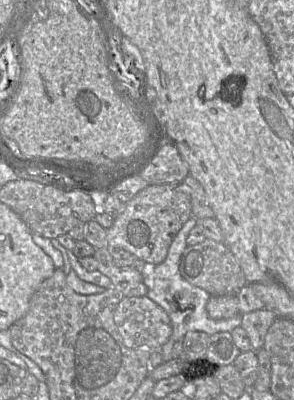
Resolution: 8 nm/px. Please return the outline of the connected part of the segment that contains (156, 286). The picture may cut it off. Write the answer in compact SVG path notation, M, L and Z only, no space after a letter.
M192 216L186 221L170 244L166 259L156 265L151 274L143 275L141 282L147 287L146 296L158 304L171 320L172 333L167 342L159 348L159 352L163 355L163 361L165 362L182 357L182 344L187 332L201 331L208 335L218 332L231 332L234 328L240 326L242 321L243 314L237 314L234 317L222 320L210 318L206 311L206 304L211 295L207 291L188 283L179 272L180 258L187 247L186 238L190 230L197 224L196 220L197 218Z

